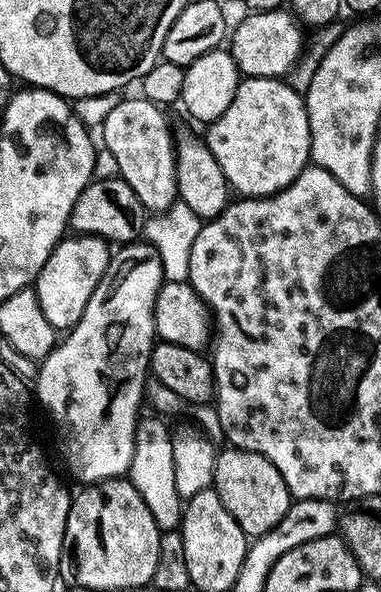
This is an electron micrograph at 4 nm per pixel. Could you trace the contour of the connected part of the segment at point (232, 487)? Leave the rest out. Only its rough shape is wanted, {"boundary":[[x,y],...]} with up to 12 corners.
{"boundary":[[225,447],[213,489],[249,538],[278,524],[292,497],[260,453]]}

